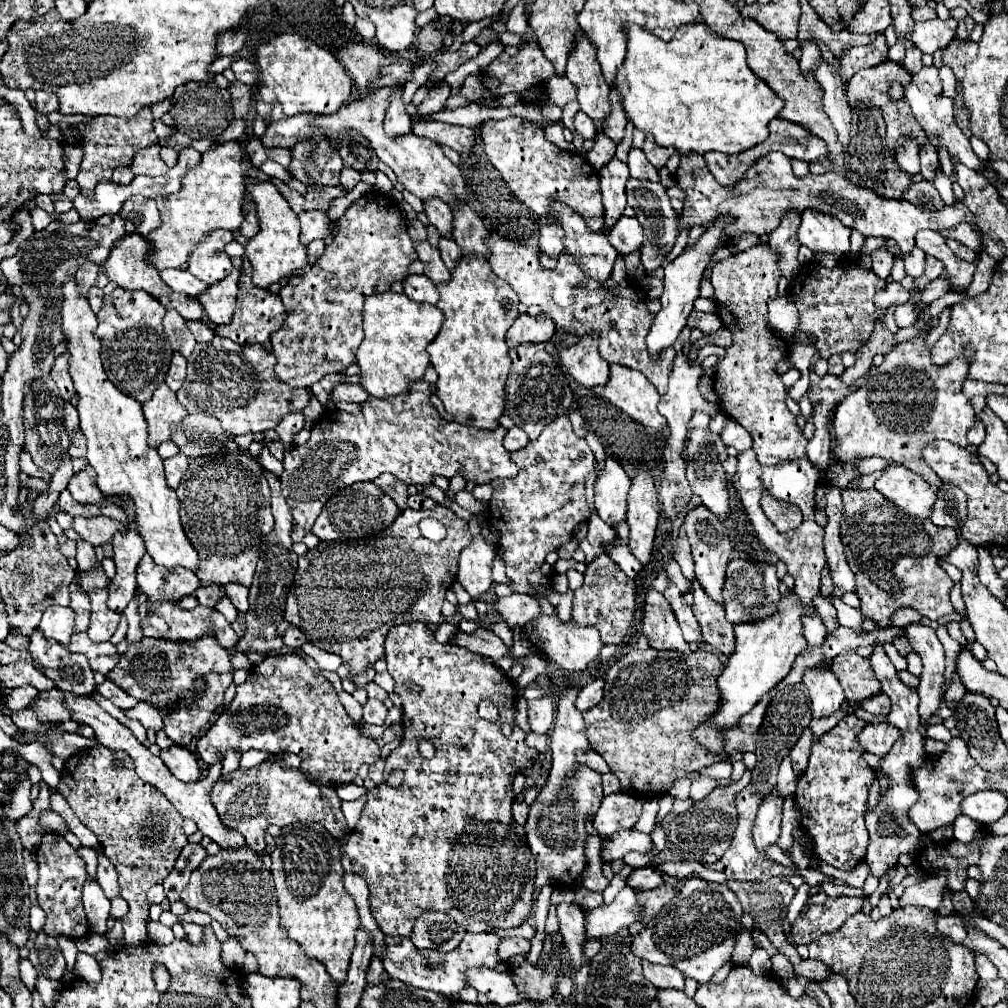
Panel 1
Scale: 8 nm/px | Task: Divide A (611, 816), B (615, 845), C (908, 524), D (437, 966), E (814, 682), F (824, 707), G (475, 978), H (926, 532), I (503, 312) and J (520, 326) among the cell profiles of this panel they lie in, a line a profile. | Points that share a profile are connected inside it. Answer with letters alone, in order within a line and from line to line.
A
B
C H
D
E F
G
I
J

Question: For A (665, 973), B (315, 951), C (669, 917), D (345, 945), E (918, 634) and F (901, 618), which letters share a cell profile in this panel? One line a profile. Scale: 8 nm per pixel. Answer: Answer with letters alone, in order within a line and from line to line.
A
B D
C
E
F

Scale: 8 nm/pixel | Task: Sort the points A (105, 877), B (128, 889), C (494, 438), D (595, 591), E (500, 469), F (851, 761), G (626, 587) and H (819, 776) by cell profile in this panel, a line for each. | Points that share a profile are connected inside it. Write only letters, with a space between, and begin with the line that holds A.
A
B
C E
D G
F H

